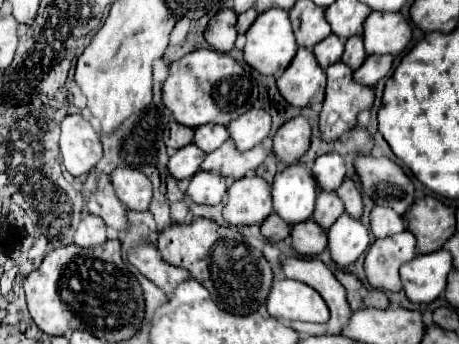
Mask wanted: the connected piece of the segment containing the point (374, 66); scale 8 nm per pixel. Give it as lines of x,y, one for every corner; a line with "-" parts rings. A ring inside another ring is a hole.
368,56
364,64
354,72
354,80
364,86
376,86
380,78
384,78
392,68
392,56

